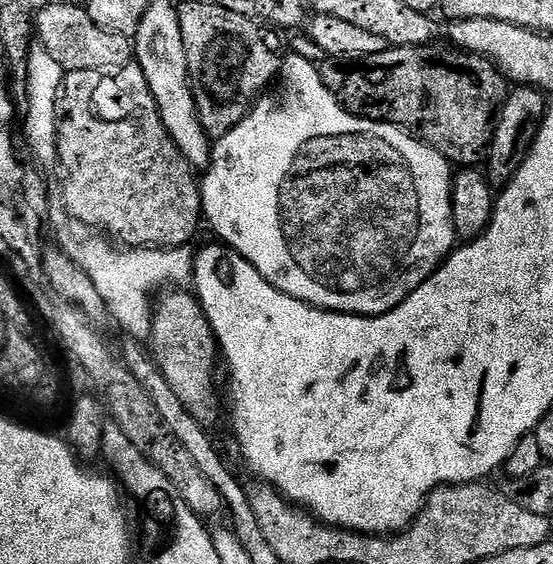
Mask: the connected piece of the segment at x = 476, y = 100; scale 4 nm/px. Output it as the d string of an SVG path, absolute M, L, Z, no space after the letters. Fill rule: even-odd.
M389 46L379 55L360 62L329 58L319 71L326 86L339 97L341 107L356 116L396 124L431 145L454 165L484 165L498 116L510 96L510 81L492 60L452 47L437 47Z

